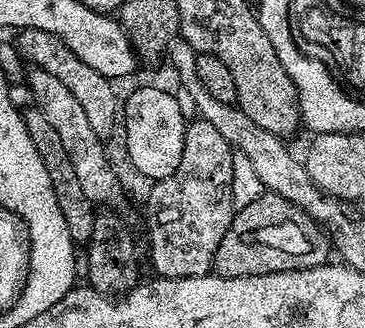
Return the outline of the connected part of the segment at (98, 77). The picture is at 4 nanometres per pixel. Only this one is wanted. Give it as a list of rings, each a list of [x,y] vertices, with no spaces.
[[[26,27],[19,30],[18,51],[27,59],[27,64],[35,67],[43,67],[52,77],[60,77],[64,85],[68,85],[68,90],[84,105],[84,113],[88,113],[88,121],[92,121],[92,129],[103,137],[109,137],[114,131],[114,122],[120,119],[120,103],[114,100],[115,84],[111,80],[105,79],[96,69],[84,65],[81,55],[72,53],[68,45],[60,37],[52,33],[44,33],[44,29],[32,29]]]

